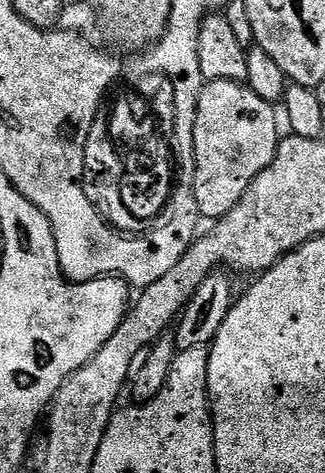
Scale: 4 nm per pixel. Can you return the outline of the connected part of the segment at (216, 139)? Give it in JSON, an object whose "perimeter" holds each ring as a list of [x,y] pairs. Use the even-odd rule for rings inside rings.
{"perimeter":[[[210,80],[202,87],[199,94],[199,106],[195,114],[195,126],[193,127],[193,133],[195,134],[195,202],[199,202],[199,210],[206,221],[216,222],[224,218],[227,214],[231,214],[231,210],[235,210],[235,206],[239,206],[239,198],[243,198],[243,194],[247,194],[247,186],[251,186],[251,182],[255,182],[255,178],[260,172],[267,170],[267,166],[271,166],[279,143],[279,135],[277,136],[277,116],[279,120],[278,109],[263,98],[259,98],[259,94],[252,92],[249,89],[248,83],[236,84],[235,82],[227,82],[226,80]]]}

